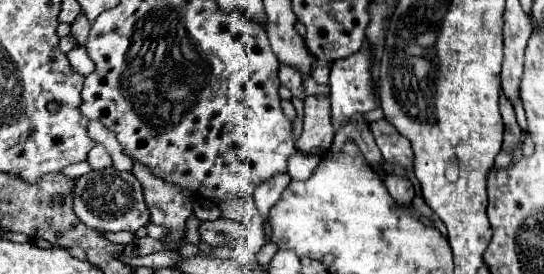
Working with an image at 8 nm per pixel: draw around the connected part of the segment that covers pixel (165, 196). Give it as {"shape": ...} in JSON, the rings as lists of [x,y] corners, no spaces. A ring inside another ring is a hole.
{"shape":[[[134,161],[132,175],[144,187],[151,222],[166,225],[170,229],[166,241],[184,239],[184,223],[192,215],[194,195],[186,189],[178,189],[178,185],[170,185],[170,181],[162,181],[140,161]]]}

